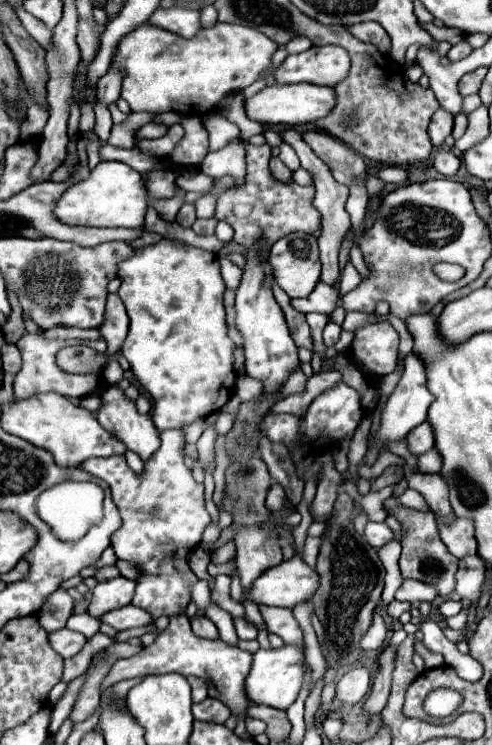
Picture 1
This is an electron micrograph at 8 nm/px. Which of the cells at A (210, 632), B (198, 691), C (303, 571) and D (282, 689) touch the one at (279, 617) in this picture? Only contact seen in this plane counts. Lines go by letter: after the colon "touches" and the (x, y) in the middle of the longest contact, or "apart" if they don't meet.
A: apart
B: apart
C: touches (275, 606)
D: touches (295, 645)

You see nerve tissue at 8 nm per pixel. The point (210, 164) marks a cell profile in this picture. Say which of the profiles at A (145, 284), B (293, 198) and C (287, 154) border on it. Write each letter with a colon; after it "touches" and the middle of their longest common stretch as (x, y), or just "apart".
A: apart
B: touches (245, 169)
C: apart

